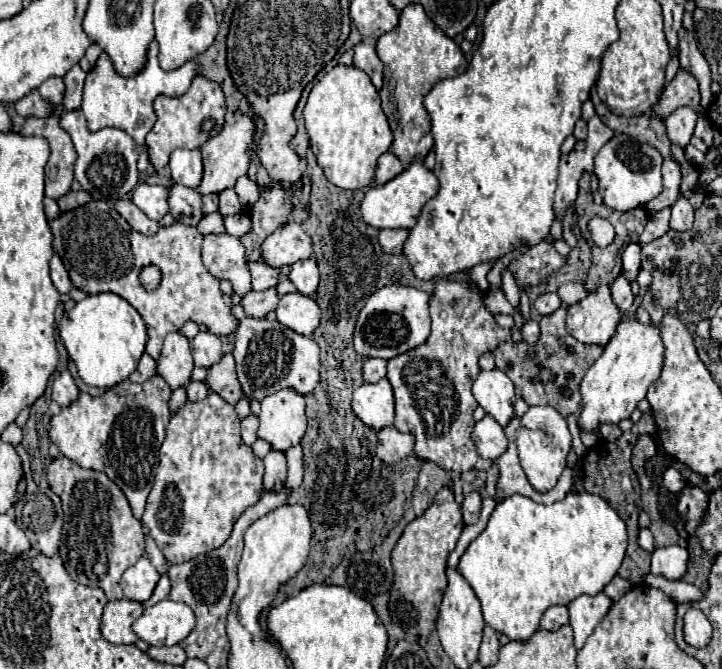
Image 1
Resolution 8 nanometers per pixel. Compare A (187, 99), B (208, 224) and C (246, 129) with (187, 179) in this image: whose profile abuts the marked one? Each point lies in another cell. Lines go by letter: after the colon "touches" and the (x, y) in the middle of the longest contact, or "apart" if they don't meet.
A: touches (180, 148)
B: apart
C: touches (202, 168)

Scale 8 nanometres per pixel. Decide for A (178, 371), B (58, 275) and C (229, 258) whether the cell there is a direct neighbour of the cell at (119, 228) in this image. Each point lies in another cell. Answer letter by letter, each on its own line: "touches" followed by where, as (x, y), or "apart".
A: touches (163, 341)
B: touches (65, 268)
C: touches (204, 262)

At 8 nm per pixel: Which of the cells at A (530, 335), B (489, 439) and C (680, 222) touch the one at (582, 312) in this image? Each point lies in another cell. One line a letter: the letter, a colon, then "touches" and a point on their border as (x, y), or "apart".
A: apart
B: apart
C: apart

